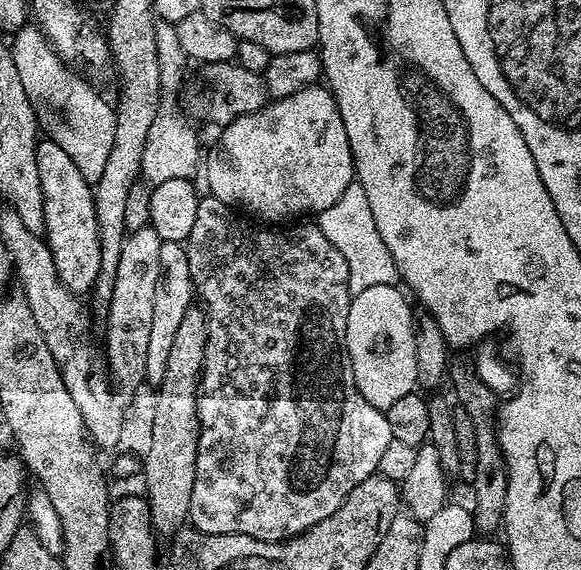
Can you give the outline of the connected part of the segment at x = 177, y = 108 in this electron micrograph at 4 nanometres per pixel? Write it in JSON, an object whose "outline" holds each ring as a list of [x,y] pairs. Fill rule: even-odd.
{"outline":[[[158,18],[155,22],[154,36],[157,40],[159,83],[157,117],[149,127],[149,137],[146,139],[140,171],[142,178],[152,186],[164,181],[192,180],[203,161],[199,151],[199,139],[189,125],[180,103],[185,67],[189,65],[189,60],[181,41],[178,40],[175,24]]]}

